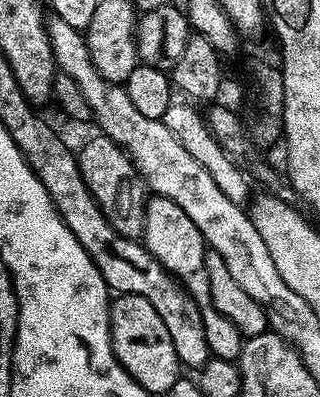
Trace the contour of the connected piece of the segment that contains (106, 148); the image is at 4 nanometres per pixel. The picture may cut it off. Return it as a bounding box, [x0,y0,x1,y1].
[77,132,148,239]

